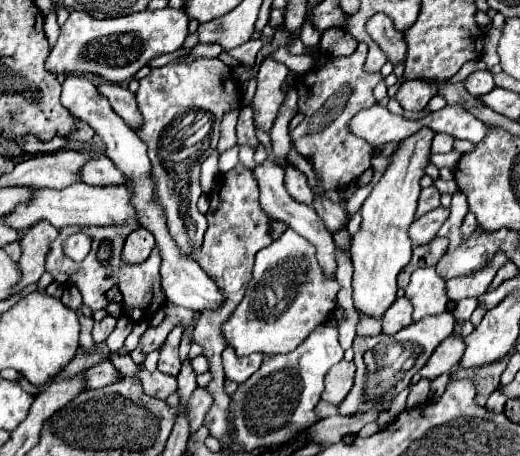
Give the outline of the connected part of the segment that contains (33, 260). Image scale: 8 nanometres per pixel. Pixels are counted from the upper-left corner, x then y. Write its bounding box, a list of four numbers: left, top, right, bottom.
[17,221,59,291]

